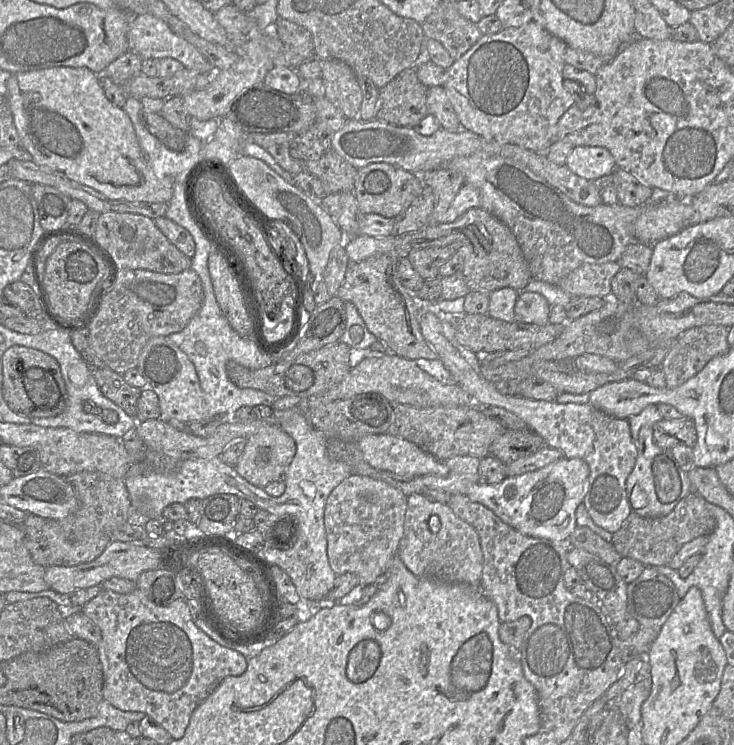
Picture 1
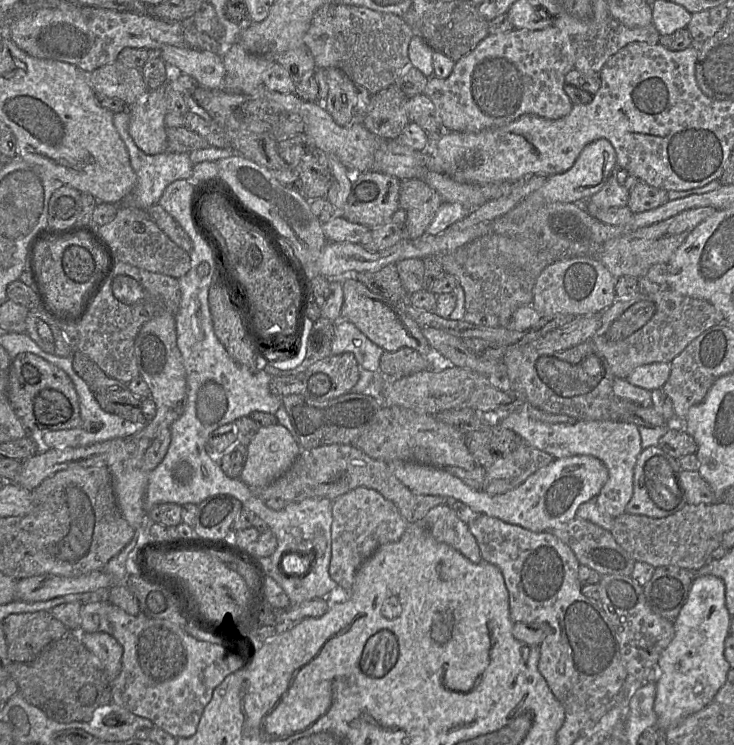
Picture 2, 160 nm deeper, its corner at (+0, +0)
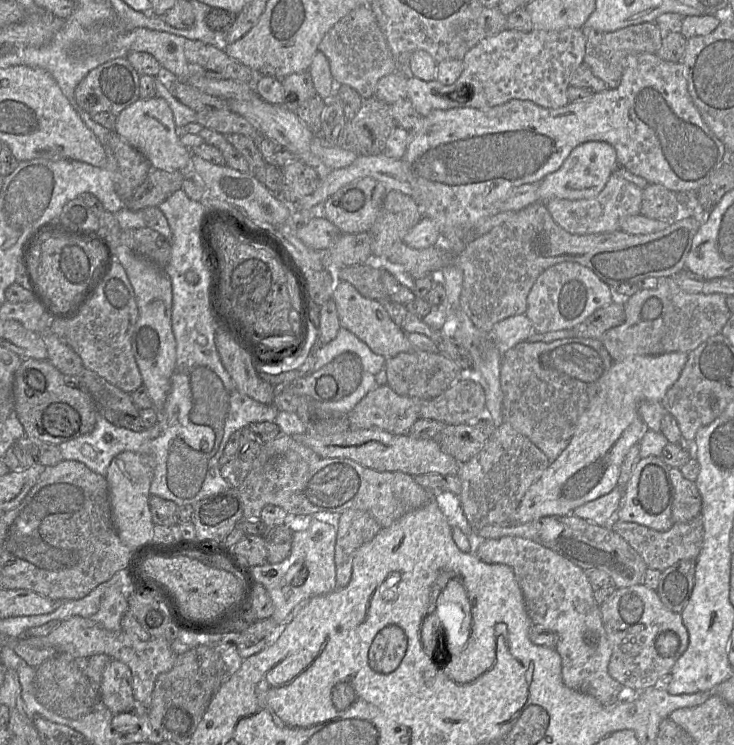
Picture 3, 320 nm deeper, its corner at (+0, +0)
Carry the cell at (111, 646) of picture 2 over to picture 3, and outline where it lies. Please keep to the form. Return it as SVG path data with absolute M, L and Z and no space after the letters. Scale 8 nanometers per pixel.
M112 659L103 671L100 682L100 702L114 716L123 713L148 715L148 708L134 698L133 678L129 667L115 659Z

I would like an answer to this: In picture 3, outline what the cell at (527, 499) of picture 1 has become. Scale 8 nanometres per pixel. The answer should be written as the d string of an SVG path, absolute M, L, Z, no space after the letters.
M670 352L655 356L636 355L613 361L605 376L605 382L598 388L596 395L580 416L568 446L523 496L515 514L515 521L528 523L549 515L569 515L575 508L611 492L618 484L620 468L626 454L632 446L639 444L648 431L647 425L638 413L640 402L661 402L667 390L679 378L687 358L688 353Z

